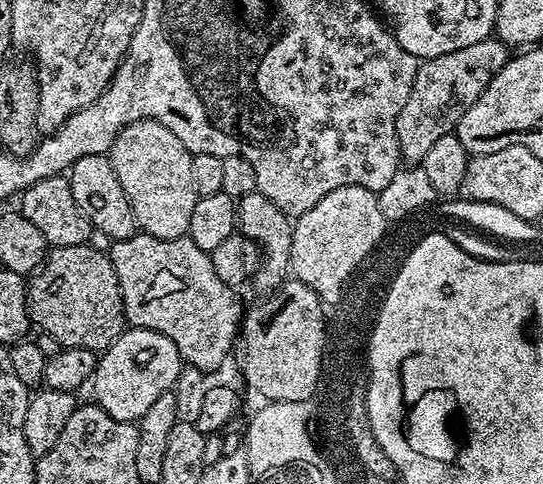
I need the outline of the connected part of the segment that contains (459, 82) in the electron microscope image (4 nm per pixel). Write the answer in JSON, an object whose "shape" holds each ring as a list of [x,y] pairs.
{"shape":[[[490,36],[479,40],[479,44],[459,48],[459,52],[424,59],[417,67],[415,84],[411,84],[411,96],[407,96],[407,104],[403,104],[403,112],[397,117],[402,159],[409,164],[420,164],[439,136],[454,133],[463,112],[483,96],[487,84],[509,63],[510,57],[510,47],[500,38]]]}

